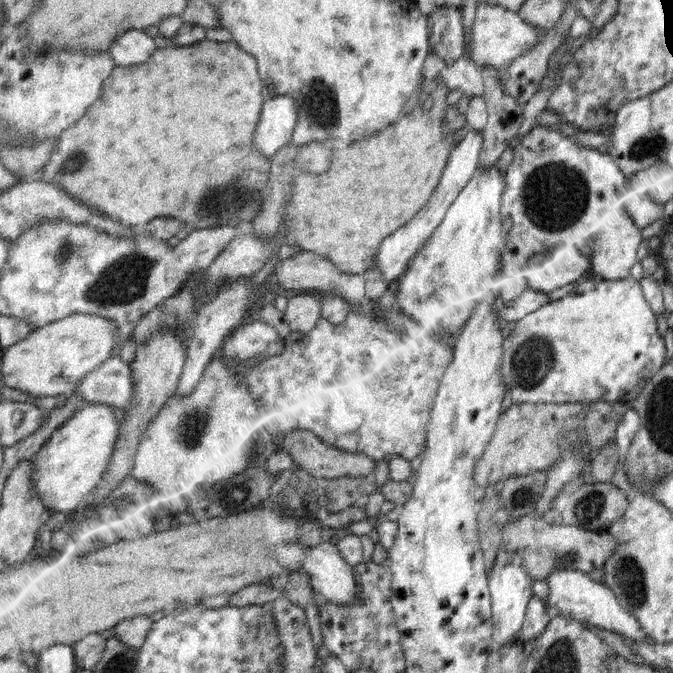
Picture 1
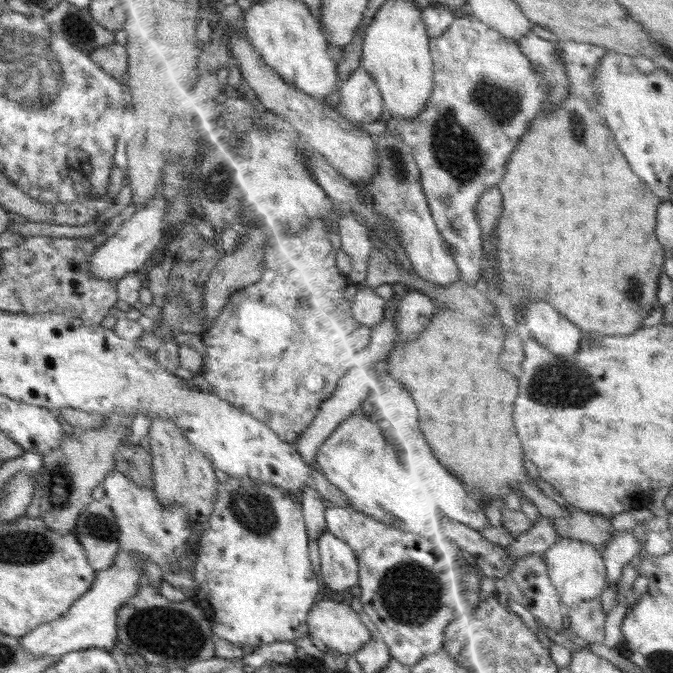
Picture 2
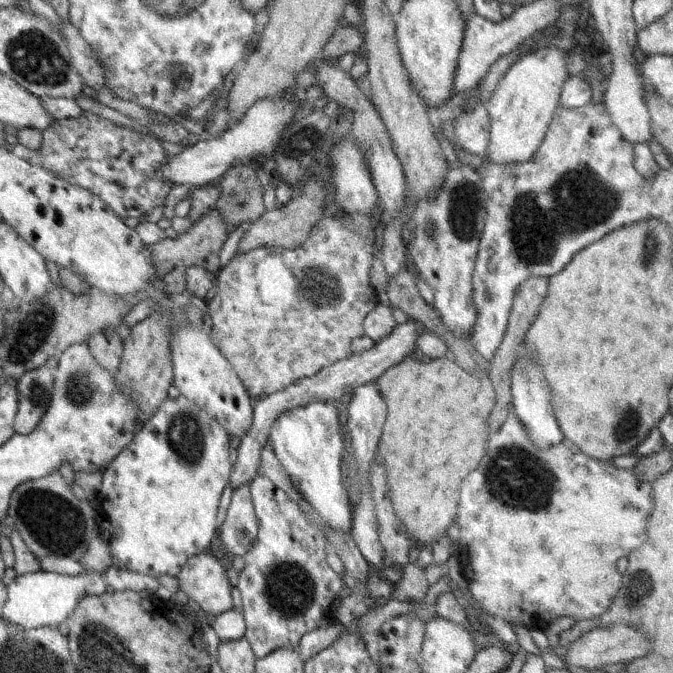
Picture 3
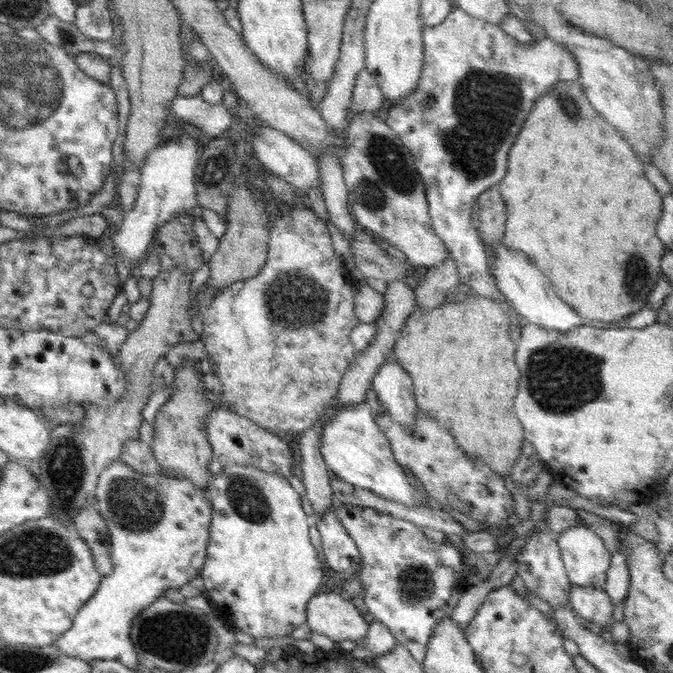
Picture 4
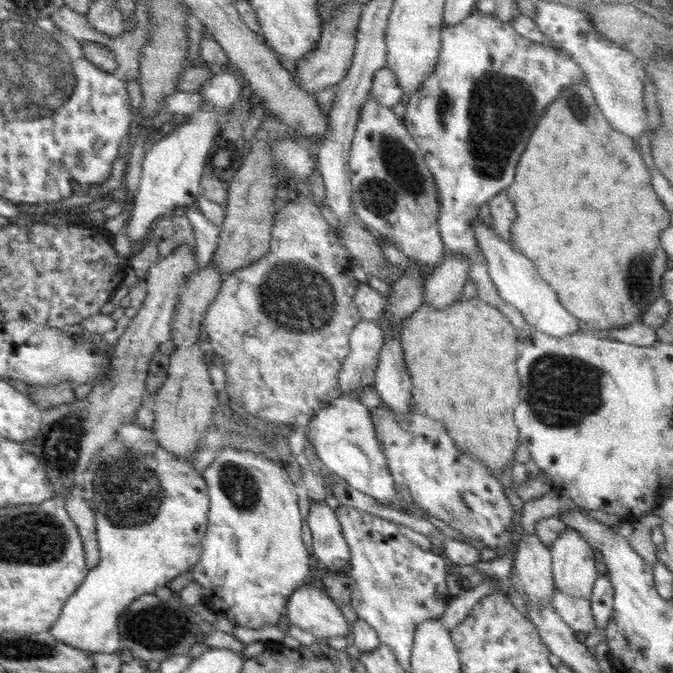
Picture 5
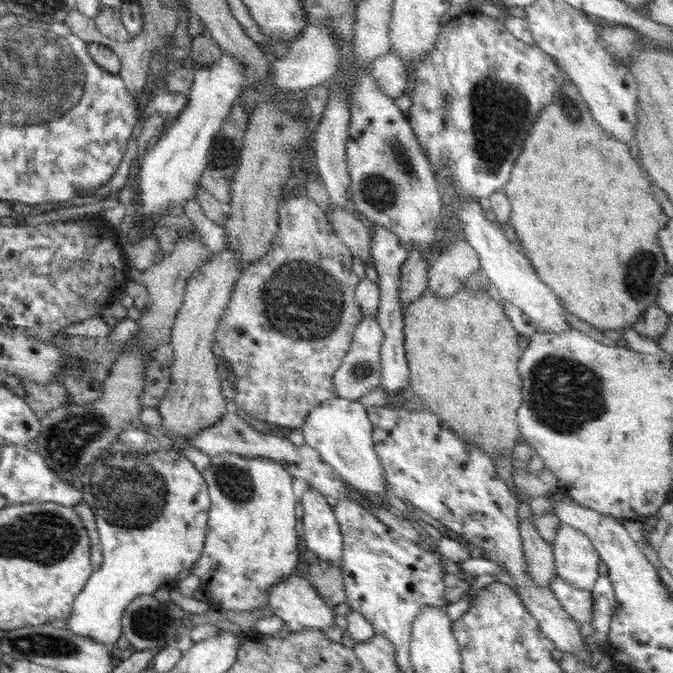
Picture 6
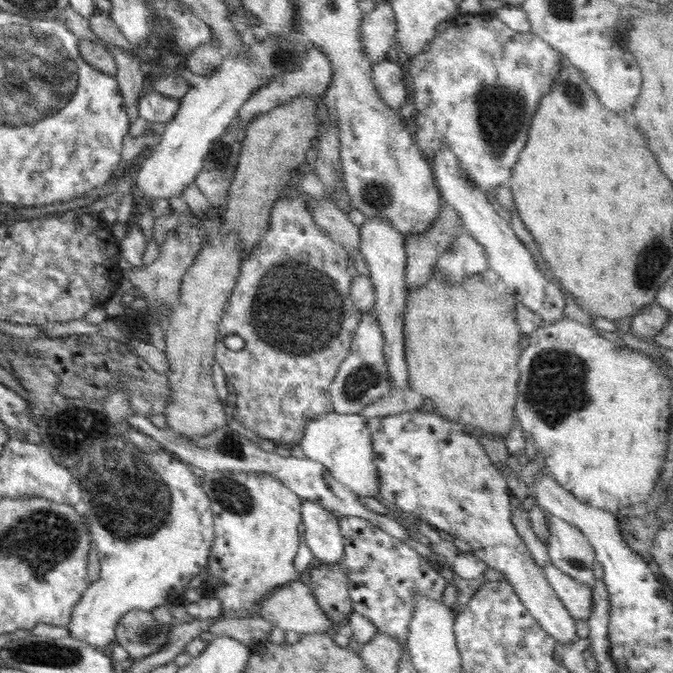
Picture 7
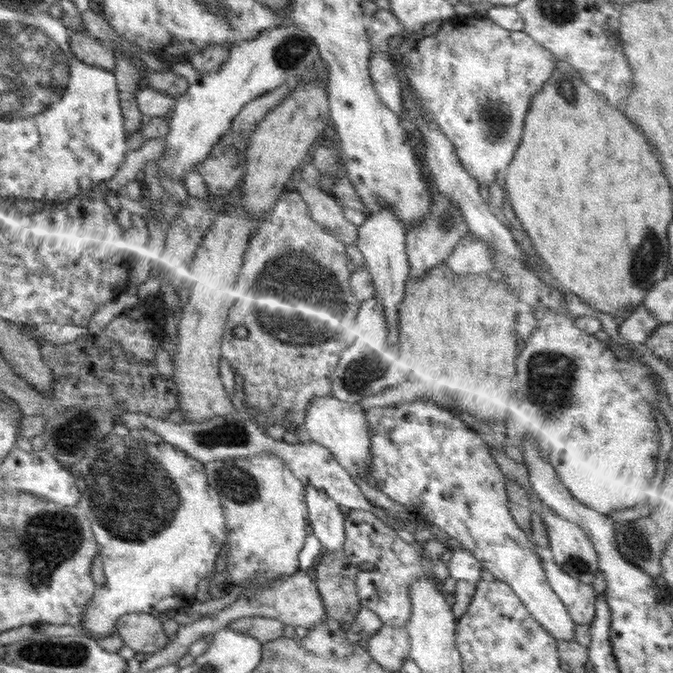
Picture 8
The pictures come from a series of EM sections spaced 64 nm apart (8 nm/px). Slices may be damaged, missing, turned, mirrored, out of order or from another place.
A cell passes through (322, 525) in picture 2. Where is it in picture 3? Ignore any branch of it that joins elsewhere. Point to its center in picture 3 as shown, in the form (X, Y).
(331, 384)

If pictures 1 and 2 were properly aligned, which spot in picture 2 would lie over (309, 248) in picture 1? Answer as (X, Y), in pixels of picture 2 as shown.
(428, 336)

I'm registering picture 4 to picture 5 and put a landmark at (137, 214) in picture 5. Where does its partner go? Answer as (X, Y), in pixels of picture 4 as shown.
(135, 220)

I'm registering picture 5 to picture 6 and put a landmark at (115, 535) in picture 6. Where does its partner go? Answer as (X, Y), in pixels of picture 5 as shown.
(111, 537)

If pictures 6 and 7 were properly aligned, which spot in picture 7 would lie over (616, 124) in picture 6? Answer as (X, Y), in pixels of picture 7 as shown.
(622, 110)

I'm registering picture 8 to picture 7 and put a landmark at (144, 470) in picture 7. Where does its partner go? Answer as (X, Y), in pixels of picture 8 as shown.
(146, 467)

